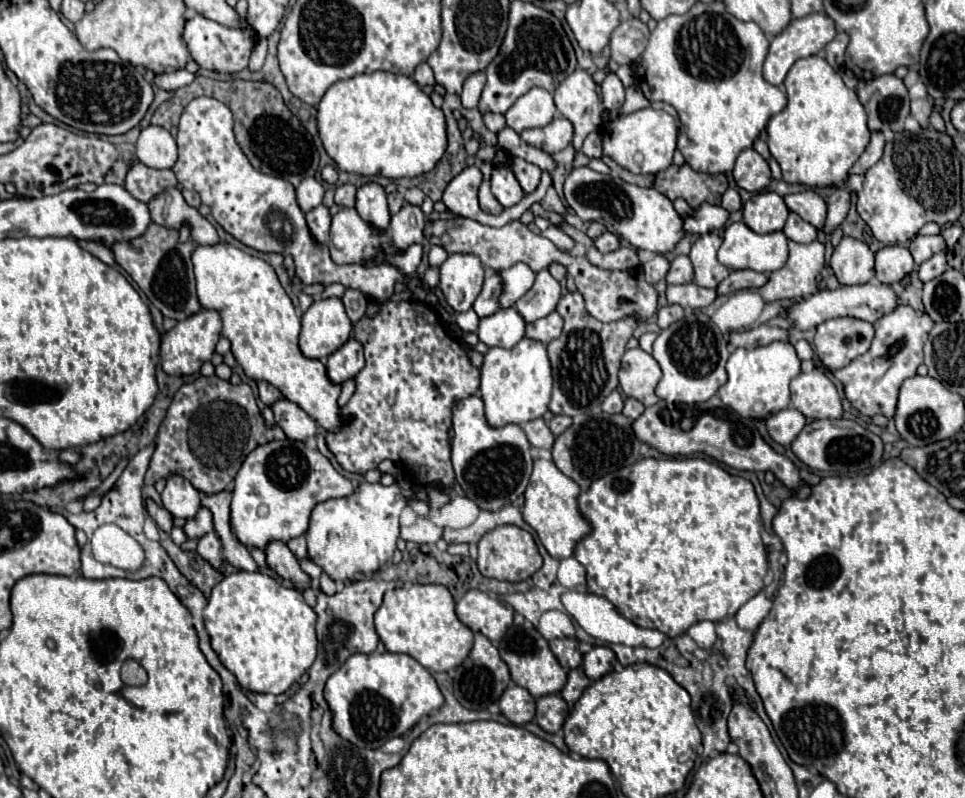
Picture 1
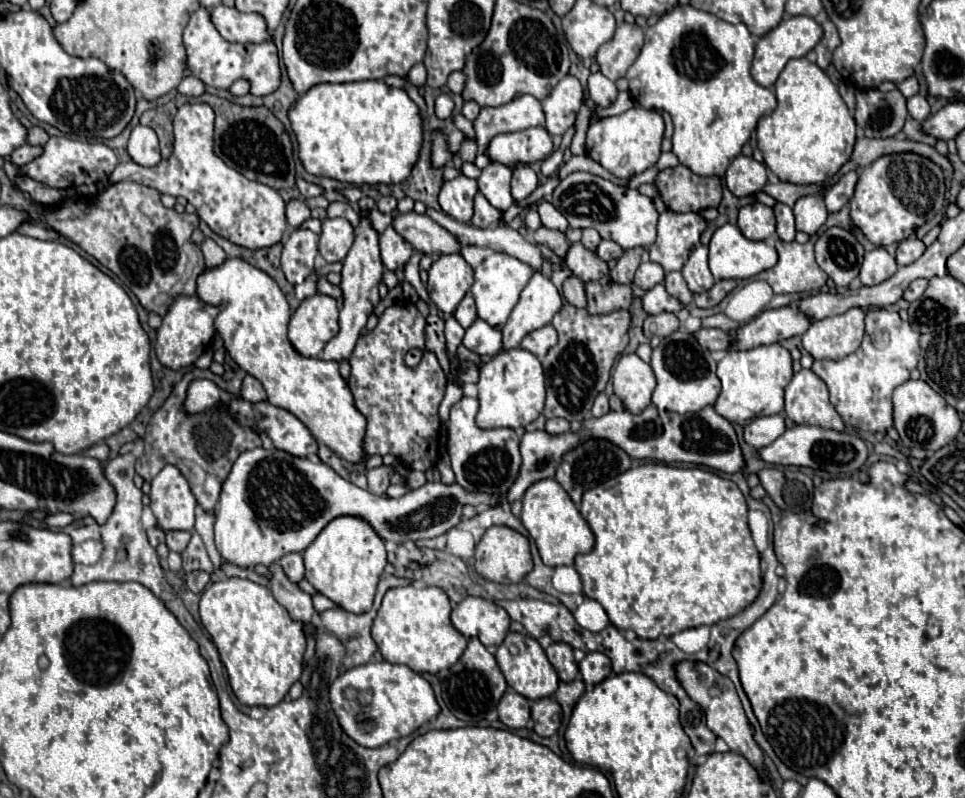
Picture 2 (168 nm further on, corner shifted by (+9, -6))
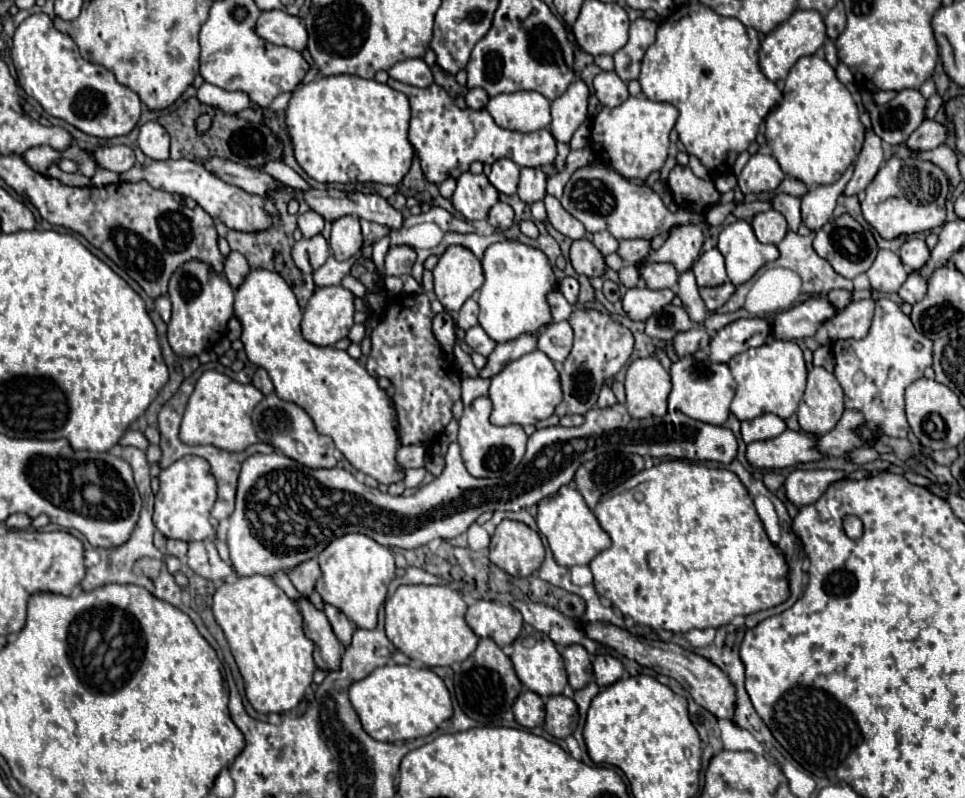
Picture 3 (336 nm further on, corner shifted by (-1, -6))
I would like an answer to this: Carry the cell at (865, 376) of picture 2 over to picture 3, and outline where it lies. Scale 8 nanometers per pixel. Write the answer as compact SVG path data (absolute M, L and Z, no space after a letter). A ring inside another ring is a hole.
M877 300L877 310L869 334L863 340L839 340L831 344L831 352L835 356L835 376L845 392L845 408L855 408L865 414L867 426L879 426L885 436L907 438L909 424L905 418L905 388L923 378L923 370L933 362L933 342L919 334L909 316L901 312L901 308L887 300ZM915 342L923 348L915 350Z

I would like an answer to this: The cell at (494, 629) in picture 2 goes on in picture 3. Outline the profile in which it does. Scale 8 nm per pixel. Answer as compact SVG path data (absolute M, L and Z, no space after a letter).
M477 600L473 606L469 606L465 622L479 638L491 638L503 648L507 644L513 644L519 636L523 616L513 606Z

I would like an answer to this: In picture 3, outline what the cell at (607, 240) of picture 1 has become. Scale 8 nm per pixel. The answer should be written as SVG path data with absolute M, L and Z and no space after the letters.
M633 238L633 240L621 240L617 254L627 264L637 264L641 258L645 258L651 252L651 240L647 238Z

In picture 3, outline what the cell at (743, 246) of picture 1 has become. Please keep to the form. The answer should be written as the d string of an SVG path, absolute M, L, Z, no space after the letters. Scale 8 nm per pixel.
M745 220L729 224L717 242L717 250L725 258L729 280L739 286L753 278L753 274L779 256L775 244L763 244L755 238L753 228Z

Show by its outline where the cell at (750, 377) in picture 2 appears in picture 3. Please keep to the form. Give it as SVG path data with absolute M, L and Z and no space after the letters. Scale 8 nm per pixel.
M771 338L767 346L751 348L731 358L729 368L737 380L737 392L731 402L731 412L737 416L737 420L753 420L767 412L787 420L797 410L808 375L803 350L797 346L797 342Z

